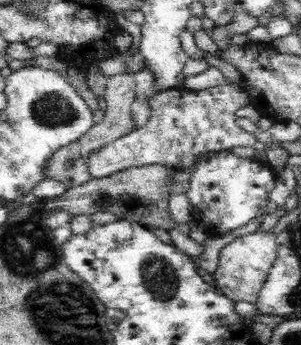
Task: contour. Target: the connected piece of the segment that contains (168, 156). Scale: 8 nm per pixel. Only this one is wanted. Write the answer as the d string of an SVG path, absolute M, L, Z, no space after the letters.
M228 83L220 84L220 86L212 86L204 90L188 90L181 88L168 89L164 92L158 92L150 98L152 108L151 116L148 122L139 128L121 136L118 140L110 142L108 146L92 152L86 163L88 163L88 171L93 178L107 177L116 174L122 170L143 167L146 165L164 165L167 167L175 167L177 169L188 167L194 164L196 155L200 152L206 153L226 151L233 146L252 146L252 148L266 151L272 146L266 146L258 141L256 136L250 132L242 130L237 126L236 112L245 106L249 106L250 97L248 93L240 85L228 85Z

